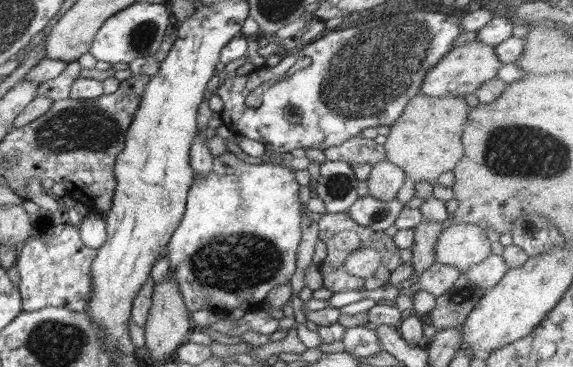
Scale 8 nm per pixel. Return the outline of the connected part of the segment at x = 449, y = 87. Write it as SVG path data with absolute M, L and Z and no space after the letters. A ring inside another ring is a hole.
M478 40L472 43L456 46L442 57L440 63L426 75L420 93L430 97L456 96L475 94L475 92L490 79L496 78L504 64L498 59L494 46Z

